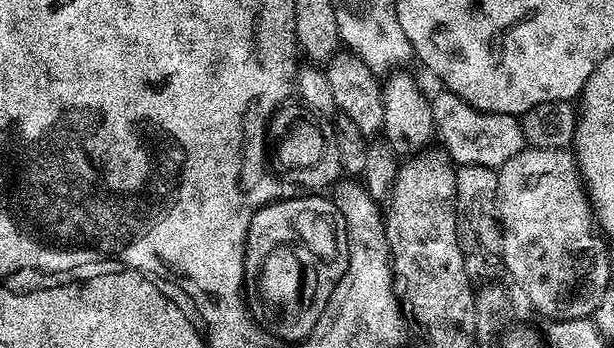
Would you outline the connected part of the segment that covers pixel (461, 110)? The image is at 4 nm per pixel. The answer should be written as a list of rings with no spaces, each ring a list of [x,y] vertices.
[[[443,89],[441,93],[433,95],[430,107],[437,141],[442,141],[441,149],[450,155],[451,163],[459,167],[480,165],[497,168],[527,149],[521,121],[515,115],[481,114],[451,90]]]

